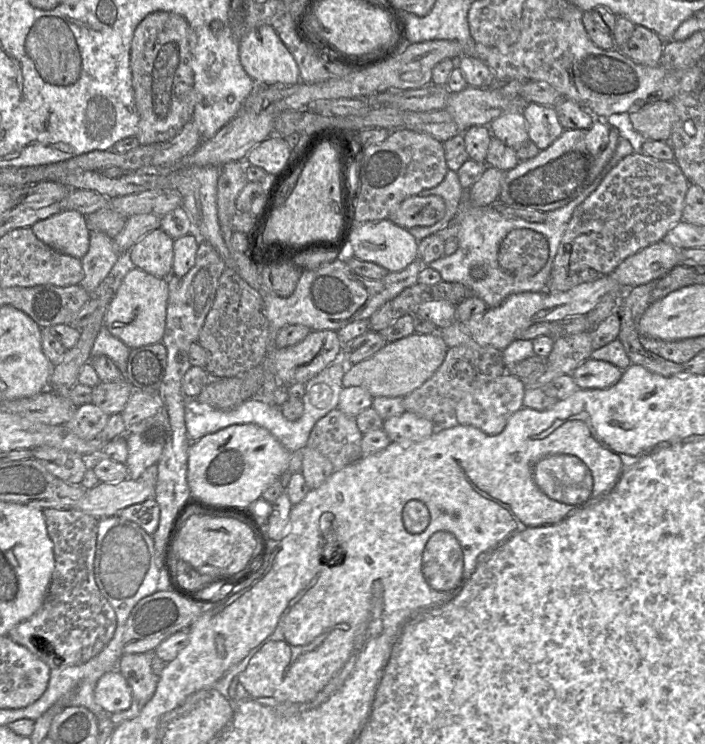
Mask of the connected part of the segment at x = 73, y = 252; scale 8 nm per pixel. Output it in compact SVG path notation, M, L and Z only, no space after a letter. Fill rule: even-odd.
M62 210L31 226L35 236L54 250L82 259L88 252L90 230L85 216L75 210Z

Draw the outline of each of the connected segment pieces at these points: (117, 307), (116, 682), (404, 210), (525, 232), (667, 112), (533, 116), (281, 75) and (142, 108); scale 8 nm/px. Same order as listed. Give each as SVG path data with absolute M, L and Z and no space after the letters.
M125 261L125 275L108 305L104 326L130 349L159 343L165 331L168 296L167 278L149 274Z
M113 670L98 680L94 698L107 715L127 710L132 703L132 690L124 676Z
M411 196L405 199L388 215L388 220L395 225L409 230L413 227L432 226L445 214L445 202L442 197Z
M530 229L512 230L502 241L498 264L517 279L537 274L549 257L548 241L544 235Z
M654 101L629 114L633 128L646 140L669 141L674 124L672 103Z
M530 102L522 112L527 121L529 139L540 150L548 148L564 131L554 107Z
M269 23L252 29L239 41L239 58L244 70L257 85L292 85L300 82L294 57Z
M156 11L147 15L136 27L130 48L130 68L136 109L139 115L135 136L140 145L162 144L175 137L183 127L192 122L197 101L194 75L191 67L192 51L197 43L195 31L186 19L178 14Z

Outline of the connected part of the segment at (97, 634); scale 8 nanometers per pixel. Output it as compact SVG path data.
M48 508L43 510L47 532L53 543L55 568L42 606L28 619L14 626L7 636L26 647L50 669L84 664L97 656L111 641L117 627L115 611L100 593L94 579L94 559L98 536L98 521L78 509Z

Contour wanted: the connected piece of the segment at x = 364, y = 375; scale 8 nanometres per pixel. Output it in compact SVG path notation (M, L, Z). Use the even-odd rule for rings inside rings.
M438 332L413 333L405 338L388 342L368 359L349 365L342 378L343 387L365 388L374 397L405 397L420 387L439 368L449 348Z

